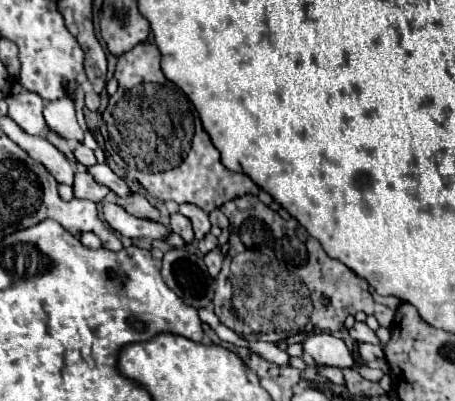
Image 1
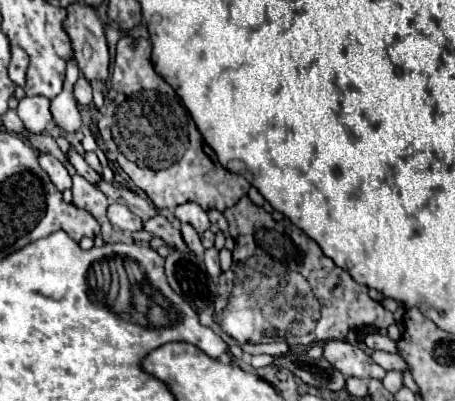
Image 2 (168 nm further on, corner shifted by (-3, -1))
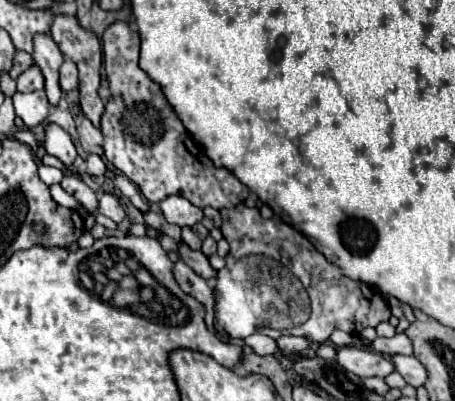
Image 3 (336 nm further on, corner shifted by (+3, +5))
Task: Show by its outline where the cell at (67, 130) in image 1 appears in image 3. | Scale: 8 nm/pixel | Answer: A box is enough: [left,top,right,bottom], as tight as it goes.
[32,34,64,104]

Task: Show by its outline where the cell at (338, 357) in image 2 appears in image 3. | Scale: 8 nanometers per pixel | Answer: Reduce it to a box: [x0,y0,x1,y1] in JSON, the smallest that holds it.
[336,346,394,378]

